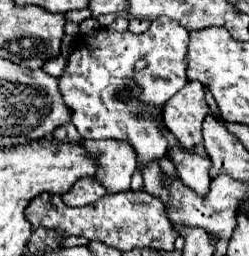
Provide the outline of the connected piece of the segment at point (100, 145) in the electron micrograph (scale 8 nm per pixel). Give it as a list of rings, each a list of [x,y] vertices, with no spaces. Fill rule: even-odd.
[[[117,139],[83,141],[83,145],[101,167],[97,179],[103,183],[103,187],[107,187],[111,193],[129,191],[131,175],[137,169],[137,155],[133,155],[133,147]]]

